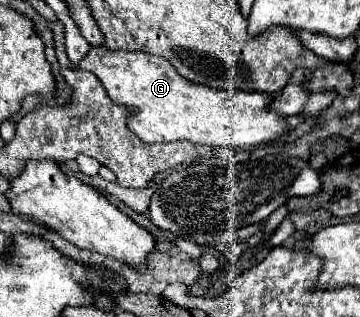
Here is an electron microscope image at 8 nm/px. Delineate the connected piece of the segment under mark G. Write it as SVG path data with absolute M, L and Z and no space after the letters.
M91 46L81 60L81 70L89 70L99 78L111 102L137 110L127 116L127 128L149 144L191 140L199 144L249 150L287 132L285 118L269 110L273 96L265 92L243 92L237 88L215 90L203 84L193 84L179 76L171 62L161 56Z

